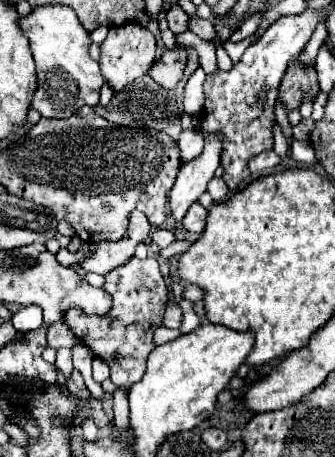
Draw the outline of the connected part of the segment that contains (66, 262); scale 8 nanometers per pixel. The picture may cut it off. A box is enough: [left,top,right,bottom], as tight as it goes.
[56,243,89,266]

